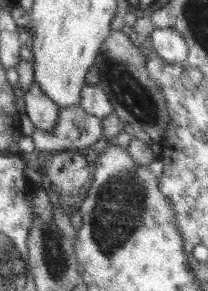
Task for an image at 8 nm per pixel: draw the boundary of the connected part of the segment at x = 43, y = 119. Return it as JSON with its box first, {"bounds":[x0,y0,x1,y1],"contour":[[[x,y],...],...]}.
{"bounds":[21,82,61,131],"contour":[[[35,82],[28,86],[26,92],[21,92],[21,96],[25,100],[26,113],[35,128],[51,131],[60,116],[61,106],[48,98]]]}

